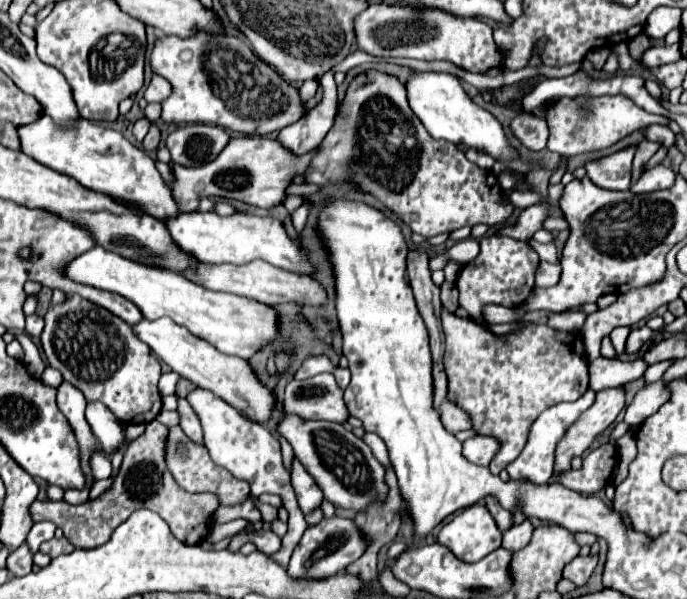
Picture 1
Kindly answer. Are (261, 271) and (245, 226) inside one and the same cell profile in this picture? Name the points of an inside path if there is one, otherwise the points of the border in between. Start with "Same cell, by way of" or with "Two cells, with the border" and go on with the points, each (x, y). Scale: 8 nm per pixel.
Two cells, with the border (200, 262), (241, 264), (241, 262), (252, 262), (253, 260), (261, 259), (270, 265), (277, 266), (277, 268), (300, 273), (300, 275), (310, 275)

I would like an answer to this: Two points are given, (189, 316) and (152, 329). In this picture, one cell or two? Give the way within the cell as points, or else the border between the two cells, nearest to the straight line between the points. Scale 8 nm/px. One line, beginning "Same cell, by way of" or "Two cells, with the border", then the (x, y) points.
Two cells, with the border (144, 319), (158, 320), (159, 318), (169, 317), (179, 326), (187, 328), (191, 334), (201, 338)

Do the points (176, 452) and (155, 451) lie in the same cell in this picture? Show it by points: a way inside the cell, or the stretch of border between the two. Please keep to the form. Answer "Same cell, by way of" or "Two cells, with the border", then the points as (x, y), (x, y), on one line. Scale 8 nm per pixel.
Two cells, with the border (170, 428), (166, 443), (166, 463), (173, 478), (186, 491), (216, 494), (219, 497), (220, 505)

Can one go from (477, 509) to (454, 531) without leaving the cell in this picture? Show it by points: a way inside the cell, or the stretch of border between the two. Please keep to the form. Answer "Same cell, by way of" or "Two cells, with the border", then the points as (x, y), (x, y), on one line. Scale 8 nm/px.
Same cell, by way of (465, 518)

